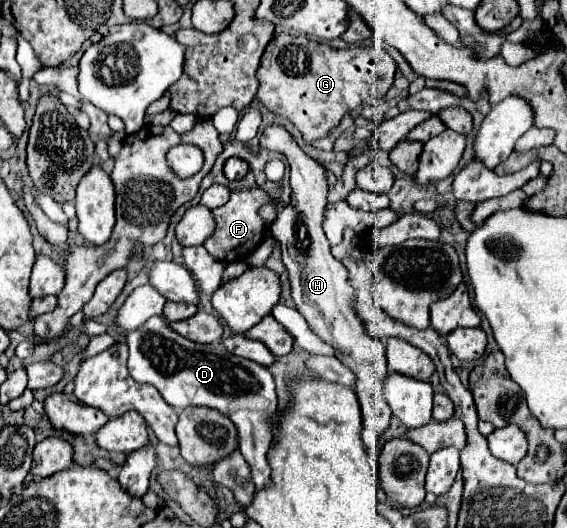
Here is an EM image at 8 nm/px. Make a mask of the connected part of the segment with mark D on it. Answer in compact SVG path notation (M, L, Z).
M159 316L147 320L137 332L127 336L129 346L129 374L137 382L153 384L167 404L177 410L187 406L207 406L223 412L233 420L241 438L241 452L251 468L255 488L269 488L271 476L267 474L267 450L273 434L269 416L277 410L277 394L271 372L247 358L235 356L225 350L223 342L197 344L177 332Z

